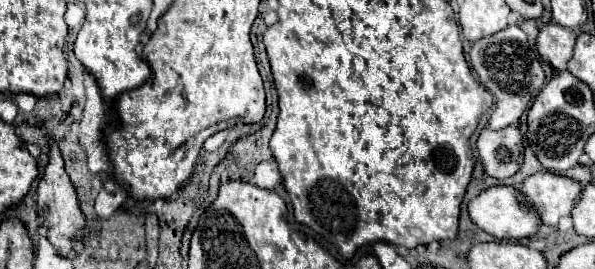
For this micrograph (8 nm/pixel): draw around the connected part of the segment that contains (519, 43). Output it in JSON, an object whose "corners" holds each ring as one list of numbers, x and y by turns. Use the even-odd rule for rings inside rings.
{"corners":[[508,26,494,36,476,40,470,48,470,64,472,70,478,74,480,84,496,98,496,106,488,118,490,130,502,130,510,124,516,124,528,104,532,104,538,90,542,90,546,78,536,50,528,44,526,34,518,26]]}

